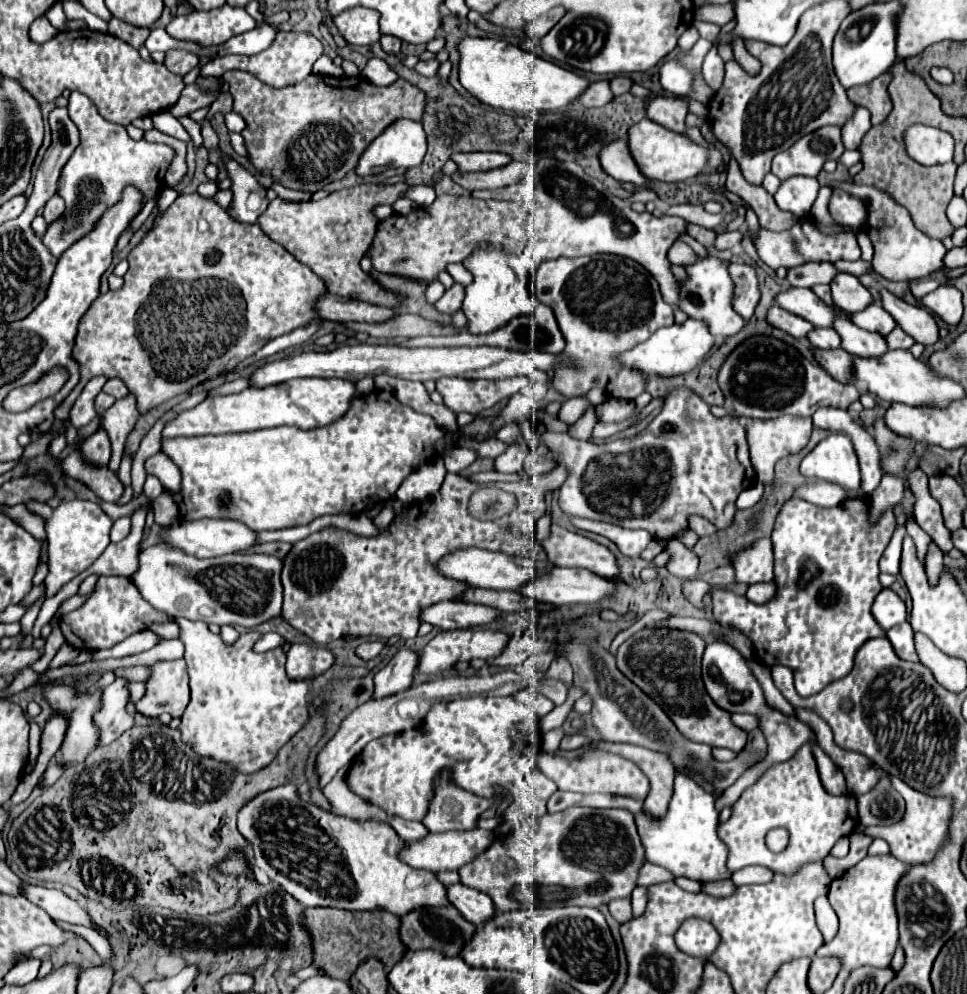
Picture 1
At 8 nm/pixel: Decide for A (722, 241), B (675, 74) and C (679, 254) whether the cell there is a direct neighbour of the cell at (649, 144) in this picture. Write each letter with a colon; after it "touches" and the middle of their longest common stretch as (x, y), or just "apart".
A: apart
B: apart
C: apart

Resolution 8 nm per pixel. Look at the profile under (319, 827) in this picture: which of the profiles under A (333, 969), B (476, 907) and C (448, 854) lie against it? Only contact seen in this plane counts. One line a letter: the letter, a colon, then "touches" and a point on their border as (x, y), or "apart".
A: touches (354, 910)
B: touches (448, 896)
C: touches (411, 865)

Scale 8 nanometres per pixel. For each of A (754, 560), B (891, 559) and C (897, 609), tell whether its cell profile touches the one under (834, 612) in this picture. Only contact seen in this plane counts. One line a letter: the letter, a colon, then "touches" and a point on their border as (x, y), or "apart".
A: touches (772, 558)
B: touches (885, 549)
C: touches (873, 615)

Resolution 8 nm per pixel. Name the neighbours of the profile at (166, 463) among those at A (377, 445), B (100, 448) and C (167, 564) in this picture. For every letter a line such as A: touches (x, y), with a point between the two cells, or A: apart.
A: touches (176, 464)
B: apart
C: apart

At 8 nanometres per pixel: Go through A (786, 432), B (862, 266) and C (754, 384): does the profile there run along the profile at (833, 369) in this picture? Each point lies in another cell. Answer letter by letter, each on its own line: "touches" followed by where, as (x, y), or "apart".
A: apart
B: apart
C: touches (831, 375)

